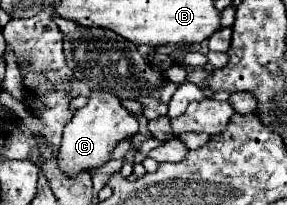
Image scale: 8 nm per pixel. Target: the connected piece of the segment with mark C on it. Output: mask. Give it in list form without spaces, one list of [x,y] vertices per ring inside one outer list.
[[[93,91],[89,95],[89,103],[83,109],[77,109],[73,119],[63,129],[63,143],[57,155],[59,169],[67,177],[75,177],[83,171],[97,169],[111,161],[111,153],[119,141],[133,137],[137,131],[139,131],[137,119],[119,103],[115,95],[107,91]]]

